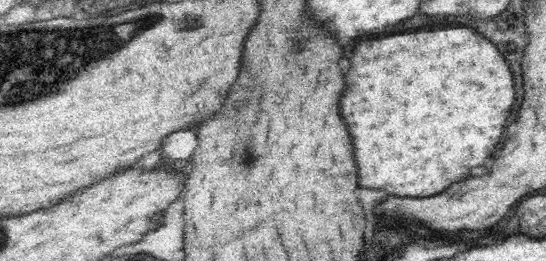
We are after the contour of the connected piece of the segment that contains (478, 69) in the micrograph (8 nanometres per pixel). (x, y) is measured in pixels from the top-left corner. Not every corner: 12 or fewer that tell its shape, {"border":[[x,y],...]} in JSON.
{"border":[[467,27],[361,41],[339,115],[359,185],[471,175],[515,103]]}

